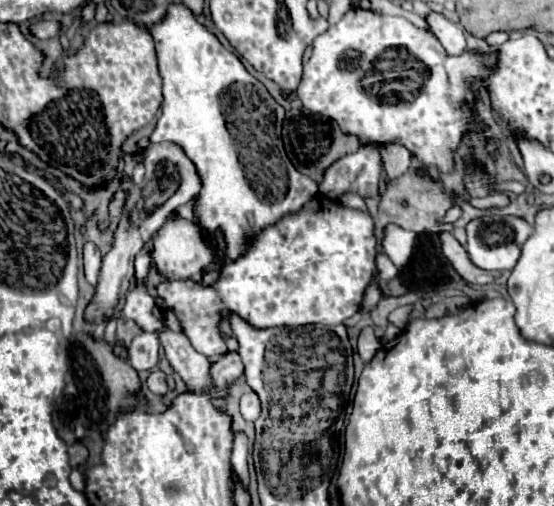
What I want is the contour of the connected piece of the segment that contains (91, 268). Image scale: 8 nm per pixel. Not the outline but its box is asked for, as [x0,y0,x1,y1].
[84,242,102,286]

